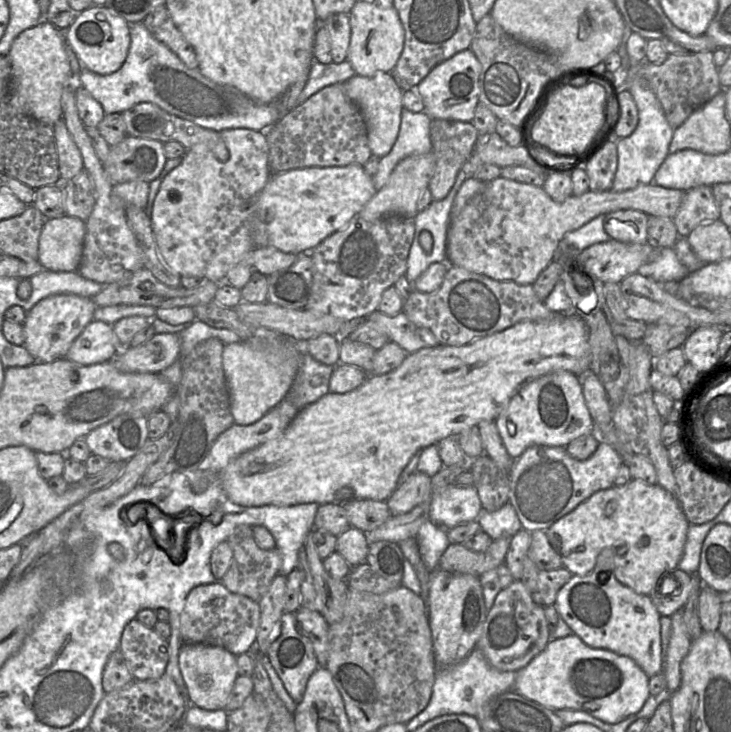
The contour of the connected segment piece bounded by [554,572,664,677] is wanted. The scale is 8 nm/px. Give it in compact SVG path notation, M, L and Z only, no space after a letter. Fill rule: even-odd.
M613 572L606 573L607 579L604 583L598 578L600 573L590 573L585 577L573 575L557 593L554 604L557 612L573 633L589 647L606 649L631 658L648 677L663 673L664 659L660 634L661 615L654 606L651 597L638 594L621 584Z

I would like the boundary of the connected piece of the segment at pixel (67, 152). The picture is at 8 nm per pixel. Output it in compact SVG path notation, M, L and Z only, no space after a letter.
M63 117L54 126L54 137L58 154L60 181L67 182L84 170L83 158Z

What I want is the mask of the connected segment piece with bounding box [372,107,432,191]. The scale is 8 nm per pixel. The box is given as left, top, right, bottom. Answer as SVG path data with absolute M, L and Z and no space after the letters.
M403 107L397 139L391 151L380 158L378 170L372 177L377 191L384 187L391 172L402 159L432 151L431 120L432 118L424 111L411 112Z

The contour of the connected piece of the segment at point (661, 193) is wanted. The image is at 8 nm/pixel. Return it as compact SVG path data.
M499 176L494 180L484 182L482 189L465 204L465 206L456 216L451 217L451 212L450 212L450 221L446 234L446 260L450 266L461 267L470 272L476 274L482 274L497 281L514 281L518 284L532 285L537 279L540 272L553 260L554 251L559 241L563 238L563 236L567 232L578 229L579 227L586 224L587 222L589 222L598 215L605 215L608 214L609 212L613 212L616 210L624 210L624 209L639 210L646 213L647 215L668 217L673 219L682 203L685 192L686 191L682 191L679 189L665 188L652 182L647 185L639 185L633 189L629 189L621 192L616 192L613 190L596 192L589 189L588 191L586 191L581 195L572 194L571 196L567 197L563 202L555 202L543 190L542 187L529 185L522 182L517 182Z

